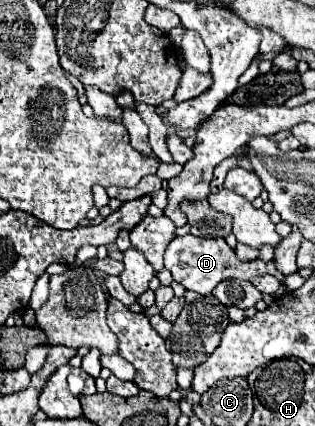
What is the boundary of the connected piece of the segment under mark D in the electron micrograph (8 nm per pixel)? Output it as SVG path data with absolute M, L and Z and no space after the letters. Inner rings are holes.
M190 233L182 235L182 237L174 237L170 241L170 245L166 247L166 253L164 253L164 265L172 273L174 281L178 281L184 289L196 291L200 295L210 295L214 291L214 287L224 279L252 281L252 277L256 277L256 275L264 275L264 273L274 271L272 263L264 263L260 259L254 259L248 263L238 261L234 251L226 245L226 241L222 237L204 239L204 237L194 237Z

